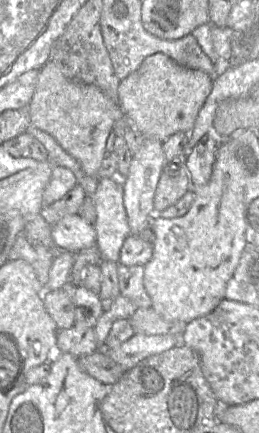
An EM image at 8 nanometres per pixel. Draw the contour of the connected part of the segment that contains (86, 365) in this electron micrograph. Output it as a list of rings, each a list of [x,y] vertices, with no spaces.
[[[105,349],[78,357],[78,363],[88,375],[108,385],[116,383],[125,373],[125,370],[107,354]]]

